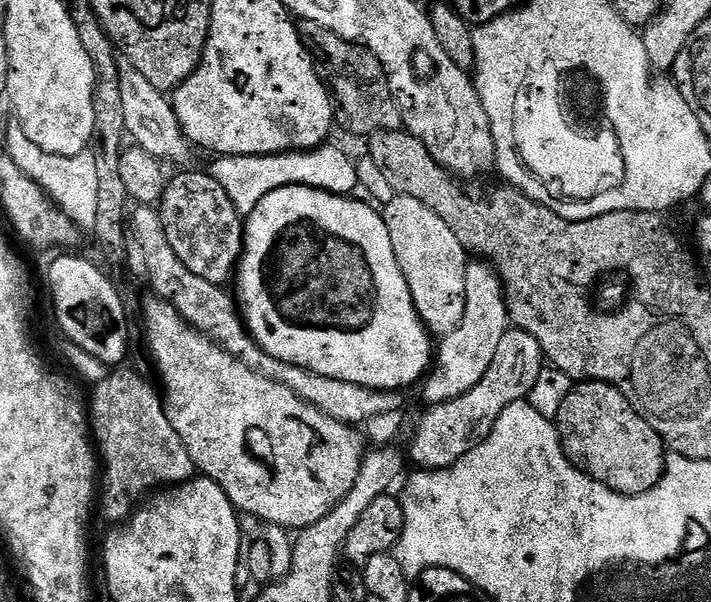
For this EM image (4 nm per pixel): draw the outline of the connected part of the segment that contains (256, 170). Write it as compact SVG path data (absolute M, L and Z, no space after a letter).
M321 146L312 151L277 152L268 156L223 156L210 168L211 176L225 187L230 201L241 217L249 214L270 194L279 188L291 184L301 184L307 188L320 188L323 192L332 192L336 196L355 193L356 168L352 160L340 148Z

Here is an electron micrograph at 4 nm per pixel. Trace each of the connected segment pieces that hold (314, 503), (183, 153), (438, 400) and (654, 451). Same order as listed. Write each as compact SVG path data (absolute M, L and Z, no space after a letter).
M149 295L149 300L144 304L144 336L148 339L148 352L152 355L152 360L156 363L156 372L160 375L159 387L162 389L162 399L164 411L167 412L178 438L186 446L190 458L196 463L197 473L203 474L207 479L218 482L222 490L230 498L230 502L241 513L249 512L252 516L264 520L265 525L276 524L278 527L287 530L301 530L308 528L312 524L330 514L336 504L342 503L351 487L354 486L355 478L359 473L360 464L363 463L366 455L366 440L359 431L353 430L349 425L338 422L330 418L322 410L318 410L313 404L308 404L294 390L290 390L284 384L279 384L277 380L272 380L268 376L255 372L250 366L246 366L238 358L234 358L225 348L220 347L216 341L211 340L205 333L187 324L178 314L178 310L168 300L162 300L159 296Z
M127 62L120 65L120 81L122 82L122 110L127 135L135 145L146 150L157 159L168 162L186 162L193 149L191 142L183 132L177 118L173 101L168 100L151 84L145 73L138 71Z
M480 260L471 261L466 270L466 311L463 314L462 322L459 323L458 330L443 337L437 345L433 368L429 371L422 386L426 404L431 406L448 403L473 389L486 376L486 372L498 352L498 345L509 328L510 321L500 277L491 265Z
M597 380L580 382L562 403L554 419L560 432L560 441L564 452L575 468L580 468L587 476L593 476L610 490L623 496L641 496L664 476L666 463L666 445L662 437L652 428L651 422L638 411L637 405L612 384L603 384Z

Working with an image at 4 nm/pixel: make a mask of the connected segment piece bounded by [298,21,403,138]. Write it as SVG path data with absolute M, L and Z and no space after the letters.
M301 21L298 27L316 55L321 75L329 86L336 105L336 122L339 127L363 138L378 132L399 131L403 127L403 113L394 99L389 81L385 79L380 60L368 48L344 40L316 23Z

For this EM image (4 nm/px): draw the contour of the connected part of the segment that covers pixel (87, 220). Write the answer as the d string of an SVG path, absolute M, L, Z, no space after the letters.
M14 118L9 120L4 148L11 160L39 185L68 217L75 221L78 228L95 229L99 191L98 164L95 153L85 150L72 156L52 155L48 151L42 150L40 146L35 146L34 142L30 142L29 136L22 130L18 120Z

